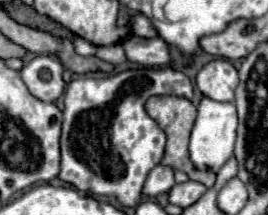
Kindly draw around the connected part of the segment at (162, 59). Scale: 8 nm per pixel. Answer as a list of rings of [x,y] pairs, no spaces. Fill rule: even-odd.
[[[130,36],[124,44],[126,56],[130,62],[142,64],[142,66],[168,66],[172,64],[170,50],[162,38],[140,38],[140,36]]]

